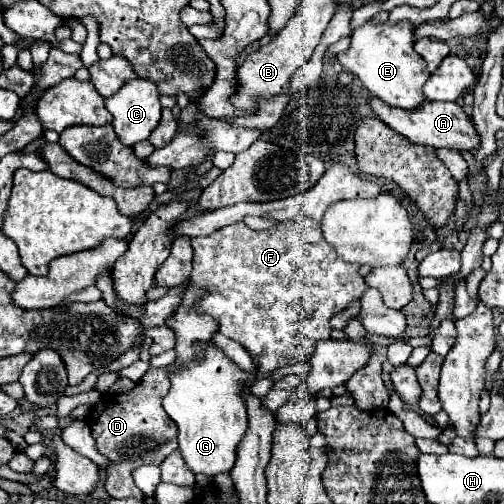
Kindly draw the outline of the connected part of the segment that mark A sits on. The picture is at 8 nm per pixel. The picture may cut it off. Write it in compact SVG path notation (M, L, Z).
M367 94L367 100L373 106L375 114L387 126L391 126L395 132L403 134L409 142L425 144L425 146L433 146L433 148L457 148L461 152L469 152L469 150L477 148L477 142L479 142L477 132L473 130L473 124L465 116L463 108L457 106L455 102L429 102L429 100L425 100L423 106L419 106L415 110L403 110L403 108L387 106L385 102L381 102L373 94Z

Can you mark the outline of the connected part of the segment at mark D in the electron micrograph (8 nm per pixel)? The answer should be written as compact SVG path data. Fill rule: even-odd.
M149 368L145 378L127 394L103 394L91 412L91 434L95 438L97 450L109 460L109 496L113 498L131 498L133 476L131 472L143 464L161 464L169 452L177 450L177 426L167 418L167 412L161 406L163 396L169 390L167 368Z

